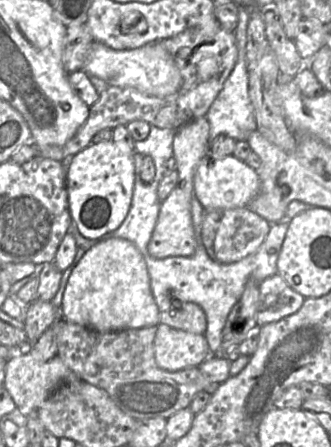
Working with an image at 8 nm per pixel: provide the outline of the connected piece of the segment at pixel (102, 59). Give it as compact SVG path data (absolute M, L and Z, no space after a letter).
M93 41L82 70L89 76L103 79L109 85L133 87L146 95L155 97L172 95L179 90L182 84L179 68L159 41L127 50L114 50L103 43Z

